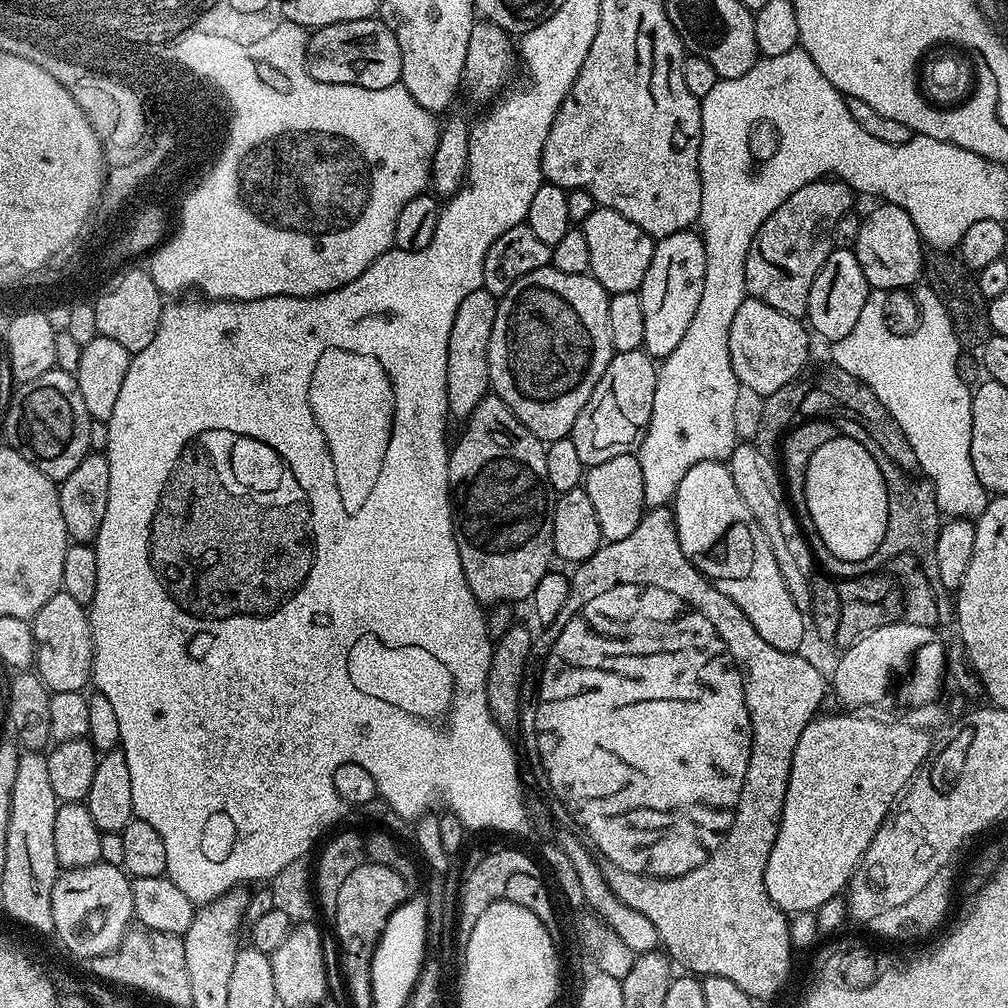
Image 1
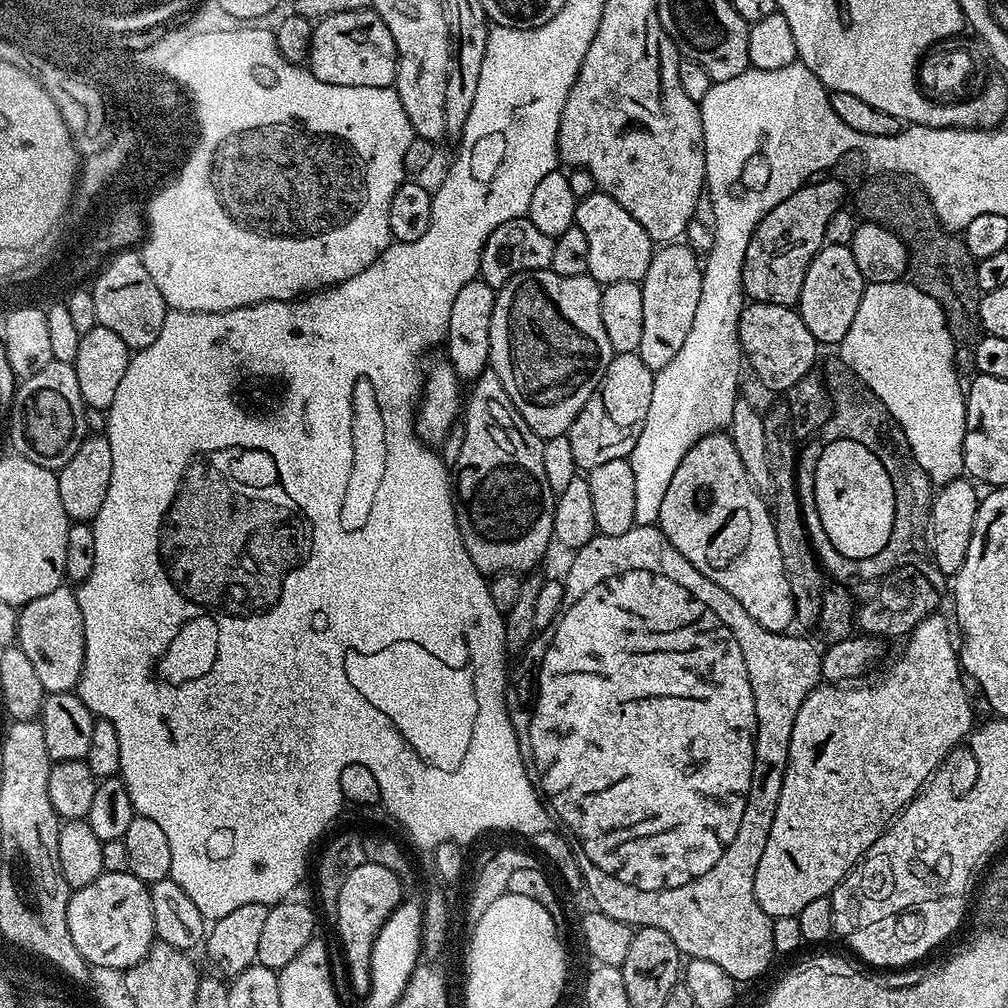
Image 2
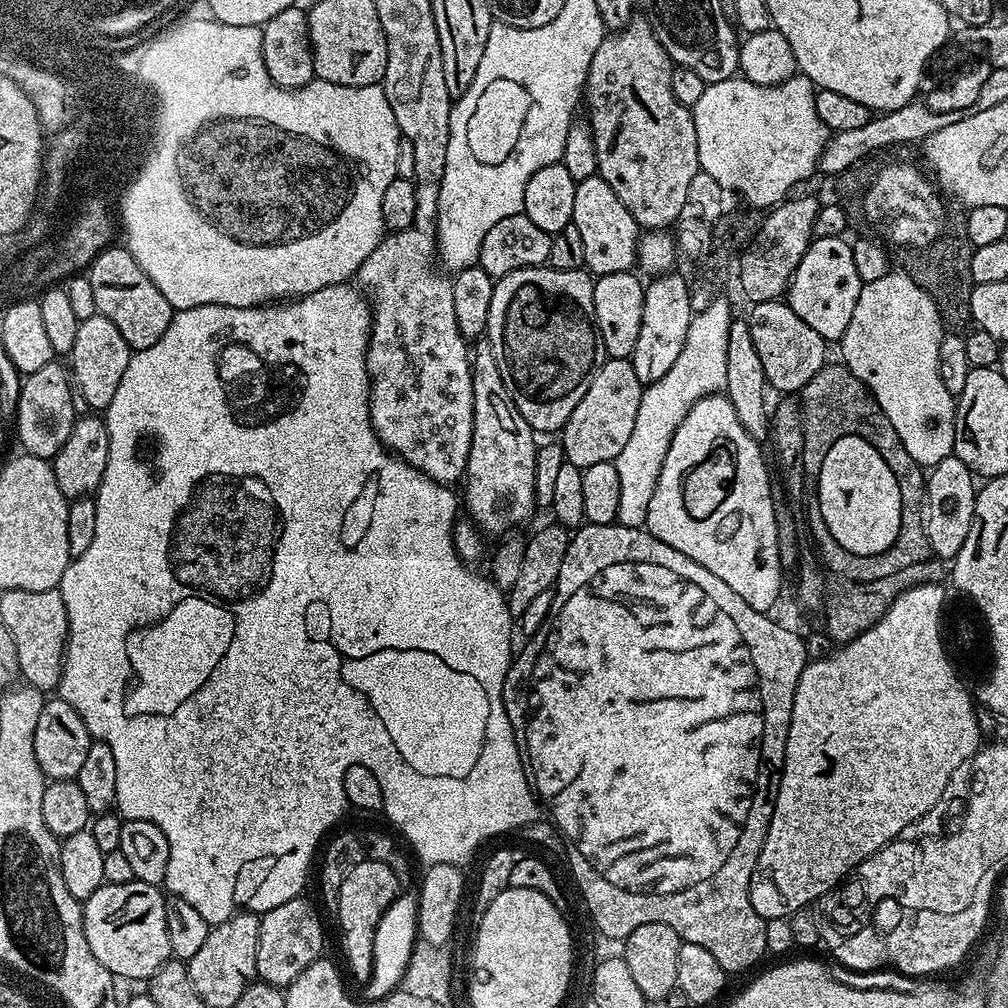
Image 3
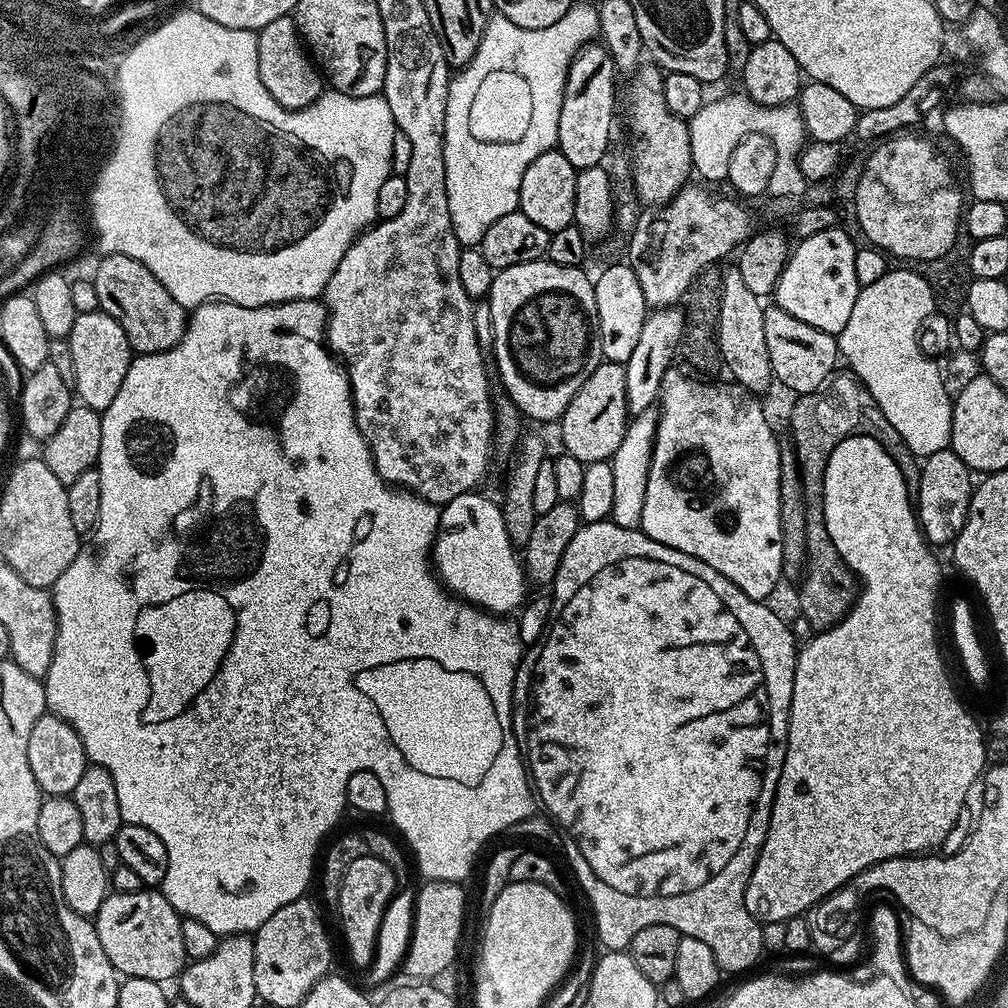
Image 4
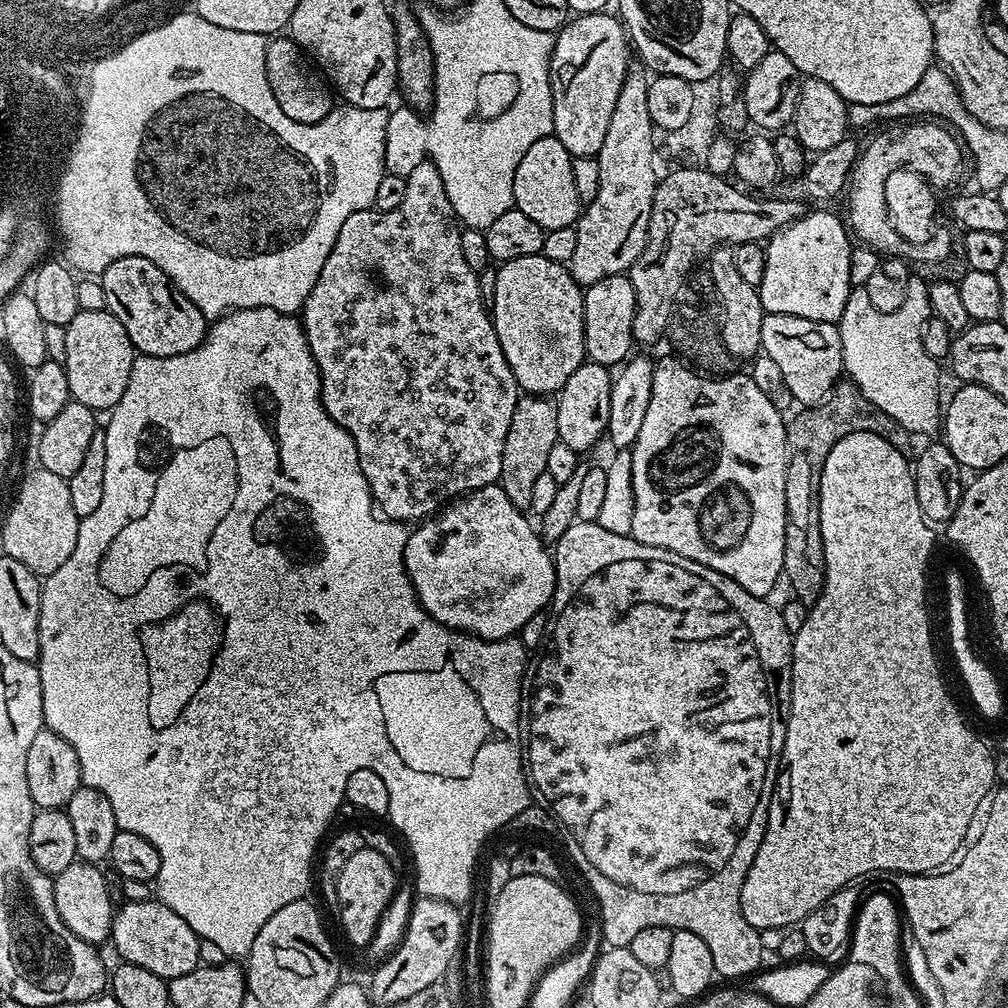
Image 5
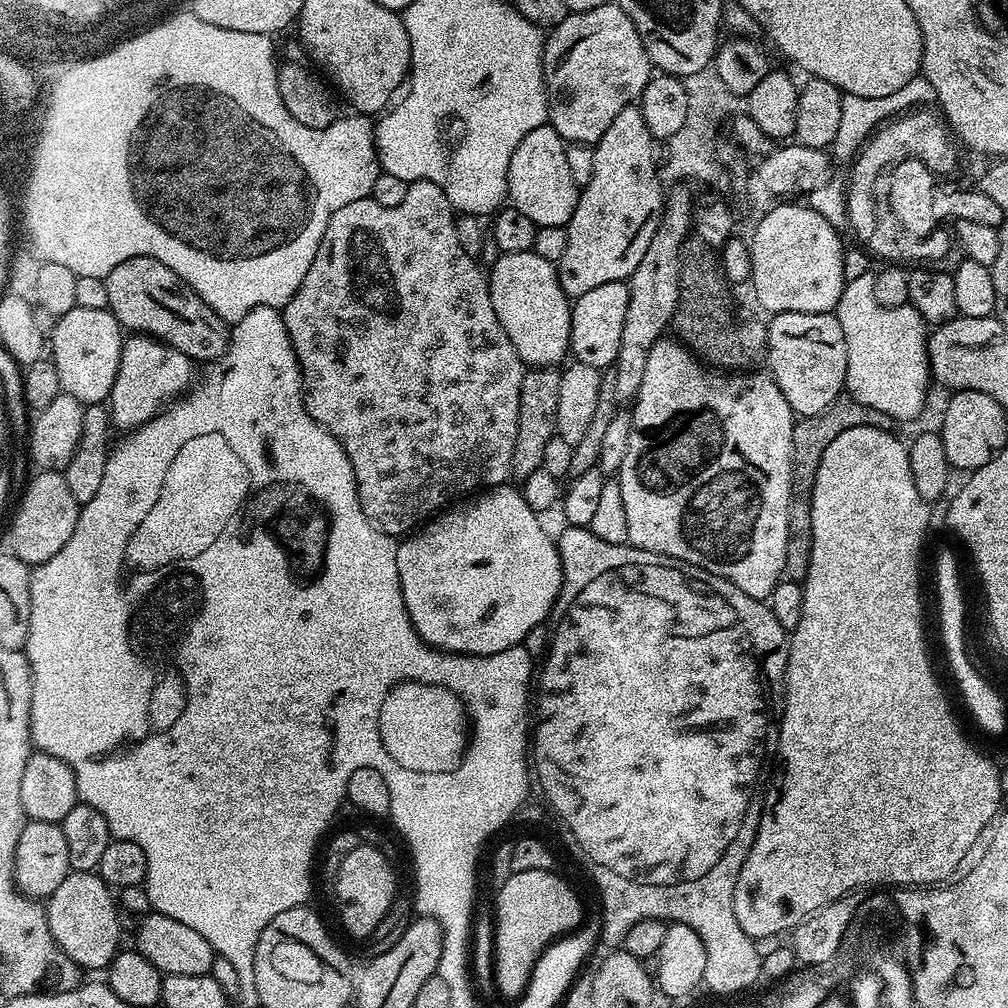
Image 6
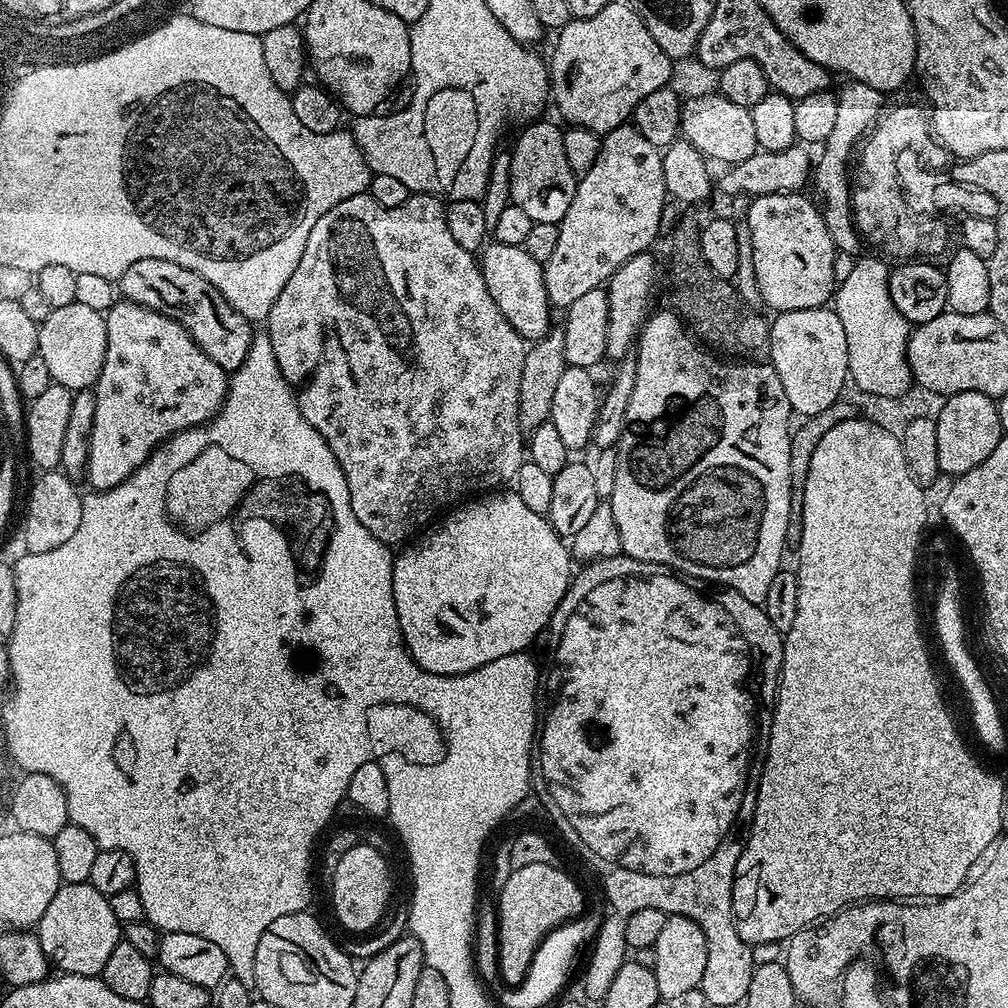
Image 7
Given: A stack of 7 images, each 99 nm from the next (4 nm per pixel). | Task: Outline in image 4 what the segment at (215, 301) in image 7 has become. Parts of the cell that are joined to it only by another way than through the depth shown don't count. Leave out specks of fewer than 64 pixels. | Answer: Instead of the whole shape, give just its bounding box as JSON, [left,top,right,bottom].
[94,252,189,353]

